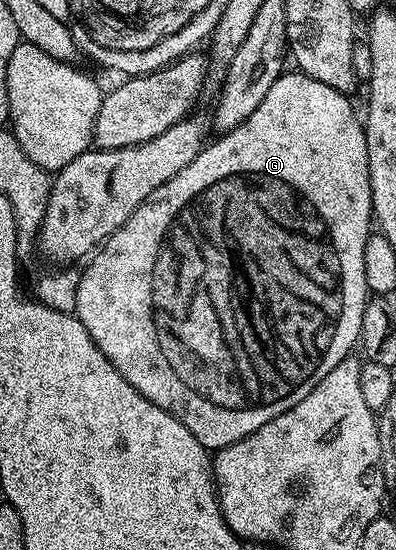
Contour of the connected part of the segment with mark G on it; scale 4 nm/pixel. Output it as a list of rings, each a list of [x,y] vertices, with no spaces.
[[[284,72],[280,74],[278,80],[273,84],[273,88],[269,88],[265,100],[261,100],[261,104],[257,104],[257,112],[253,112],[253,116],[246,118],[237,128],[226,131],[222,136],[219,136],[216,142],[214,139],[210,144],[204,146],[203,151],[193,160],[193,164],[185,164],[185,168],[181,168],[181,172],[177,172],[177,176],[173,176],[173,180],[161,184],[161,188],[157,188],[157,192],[149,195],[139,205],[137,212],[133,212],[133,216],[129,216],[129,220],[125,220],[125,224],[121,228],[117,228],[117,232],[113,232],[113,236],[109,236],[107,241],[90,255],[89,261],[86,263],[88,266],[82,267],[79,276],[74,315],[81,320],[81,324],[85,324],[89,336],[93,336],[93,344],[97,344],[97,348],[101,348],[101,352],[105,352],[105,356],[111,361],[113,368],[117,368],[117,372],[121,372],[121,376],[125,376],[125,380],[129,380],[129,384],[133,384],[133,388],[137,388],[137,392],[141,392],[141,396],[145,396],[145,400],[157,404],[157,408],[161,408],[172,414],[177,420],[181,420],[181,424],[185,424],[185,428],[189,428],[189,432],[193,432],[193,436],[197,436],[199,443],[209,452],[218,452],[224,450],[229,444],[237,444],[237,440],[257,432],[257,428],[261,428],[261,424],[269,424],[269,420],[273,420],[273,416],[281,416],[281,412],[285,412],[289,408],[293,408],[293,404],[305,400],[305,396],[309,396],[309,392],[313,392],[313,388],[317,388],[317,384],[321,384],[321,380],[325,380],[325,376],[329,376],[329,372],[333,372],[333,368],[337,368],[337,364],[341,364],[341,360],[349,357],[354,351],[351,350],[354,346],[356,349],[361,332],[361,320],[367,307],[369,291],[365,280],[365,246],[373,233],[373,219],[371,216],[369,156],[365,140],[365,126],[360,115],[359,118],[355,115],[355,110],[351,107],[350,102],[352,99],[348,95],[329,88],[329,84],[321,84],[321,80],[313,80],[308,74],[294,73]]]

